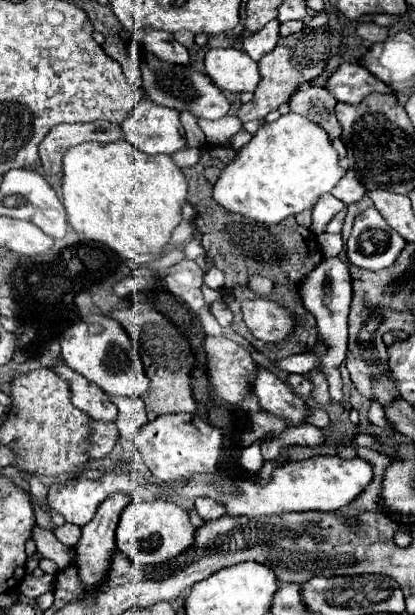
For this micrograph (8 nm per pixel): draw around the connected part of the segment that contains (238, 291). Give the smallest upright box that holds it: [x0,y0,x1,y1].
[184,145,322,361]

